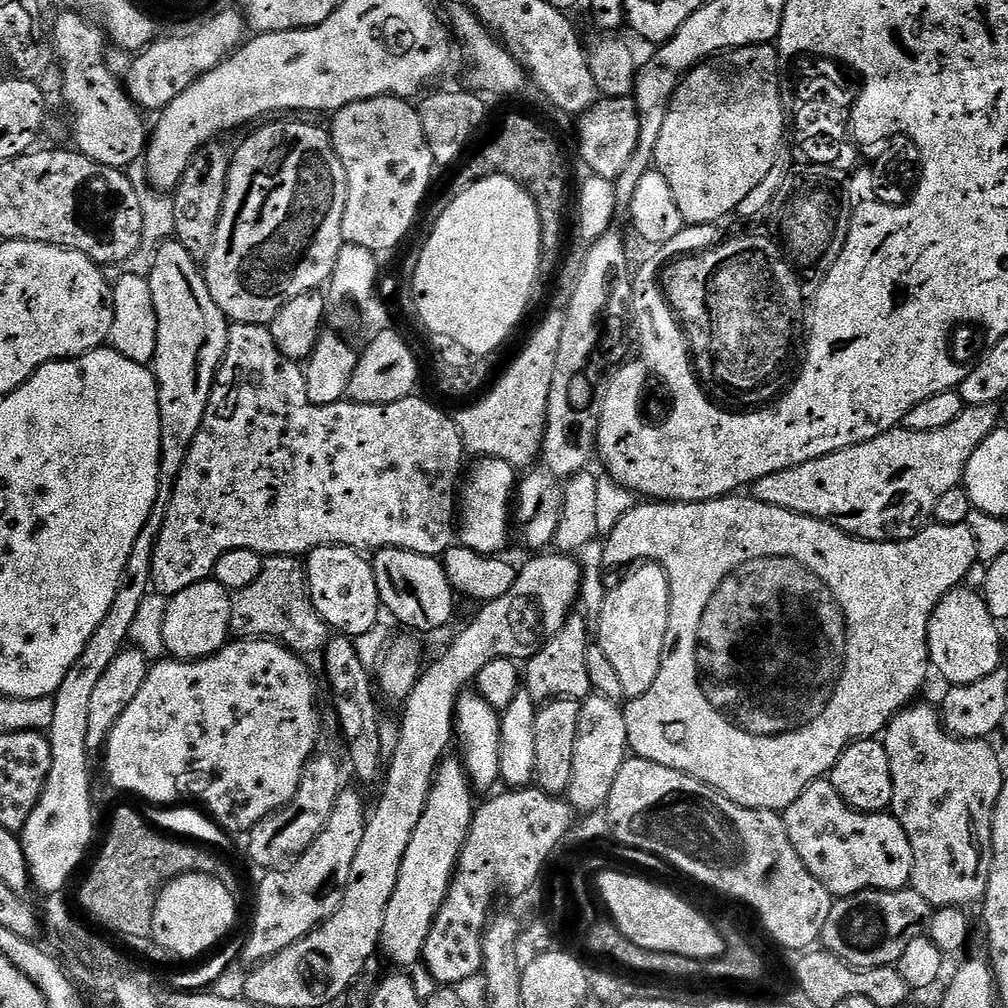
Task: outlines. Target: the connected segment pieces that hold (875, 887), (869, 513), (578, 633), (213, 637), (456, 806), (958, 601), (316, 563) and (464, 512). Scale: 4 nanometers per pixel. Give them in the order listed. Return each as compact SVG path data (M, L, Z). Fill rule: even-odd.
M821 778L806 786L796 801L783 809L782 815L790 846L794 846L806 870L810 870L833 897L853 896L859 892L899 892L909 887L912 855L902 826L887 811L855 812L834 790L831 779Z
M994 404L977 408L965 407L964 412L958 414L954 422L950 422L950 426L929 432L909 432L907 428L897 426L891 432L884 432L878 438L867 440L865 444L855 444L834 454L802 462L802 466L778 470L778 474L766 474L766 478L751 485L751 499L815 520L824 520L858 540L908 540L929 523L934 506L938 506L938 498L942 498L946 490L957 487L963 481L964 467L966 462L970 462L970 454L974 454L980 443L1001 423L996 411L998 408Z
M577 614L569 615L567 621L522 668L522 688L538 702L549 700L578 700L593 695L590 676L587 674L588 624Z
M215 578L186 586L166 606L166 622L162 622L164 651L174 660L201 660L212 656L230 640L230 606L232 598Z
M459 759L441 760L436 775L432 777L432 789L424 807L418 826L414 826L414 834L410 838L410 846L406 846L406 858L402 858L402 870L398 870L398 886L394 886L394 894L390 894L390 906L386 906L386 922L382 922L379 951L397 969L408 970L412 963L419 961L424 955L426 938L430 934L430 926L440 909L440 903L446 898L448 887L452 881L452 873L456 870L456 860L464 845L468 827L472 821L474 789L468 772Z
M967 587L953 588L938 602L928 620L928 658L933 669L937 668L949 681L949 685L978 682L978 678L986 678L986 674L994 674L1001 667L1000 632L998 622L990 614L984 604L984 597L979 591L967 592Z
M331 544L315 548L306 557L308 574L308 593L314 602L314 610L327 622L333 633L355 638L366 634L366 630L377 627L381 623L382 605L378 594L378 582L374 582L374 570L367 559L363 560L361 553L355 548L343 548L341 544Z
M485 456L475 461L472 473L465 475L458 492L458 540L461 545L483 556L503 553L510 532L510 505L518 484L518 472L502 458Z

